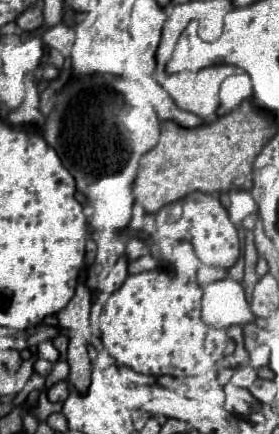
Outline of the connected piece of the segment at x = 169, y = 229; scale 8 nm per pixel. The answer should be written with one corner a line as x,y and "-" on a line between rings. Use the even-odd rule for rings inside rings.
193,192
193,194
187,194
185,198
181,198
173,204
165,204
157,212
157,230
165,232
165,236
171,238
173,242
189,240
195,248
197,258
207,266
229,268
239,258
237,228
229,220
227,210
221,206
221,202
209,194

